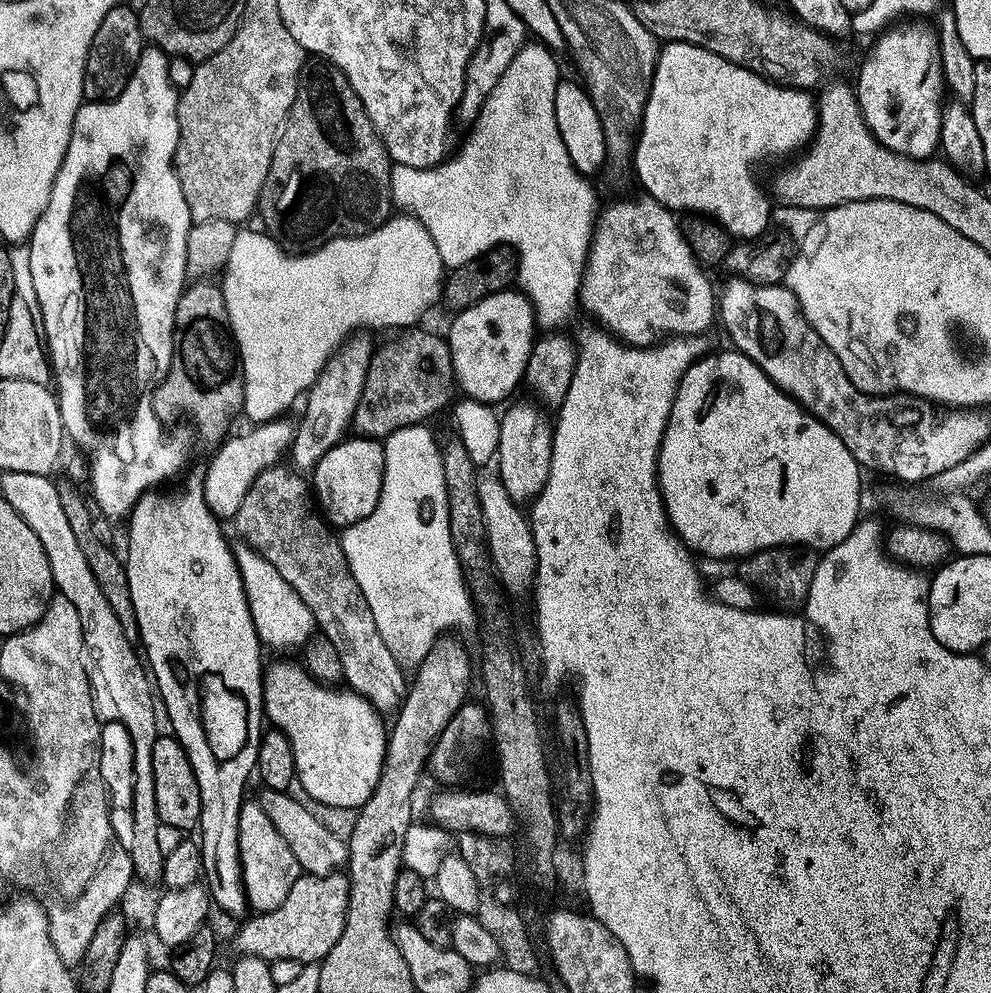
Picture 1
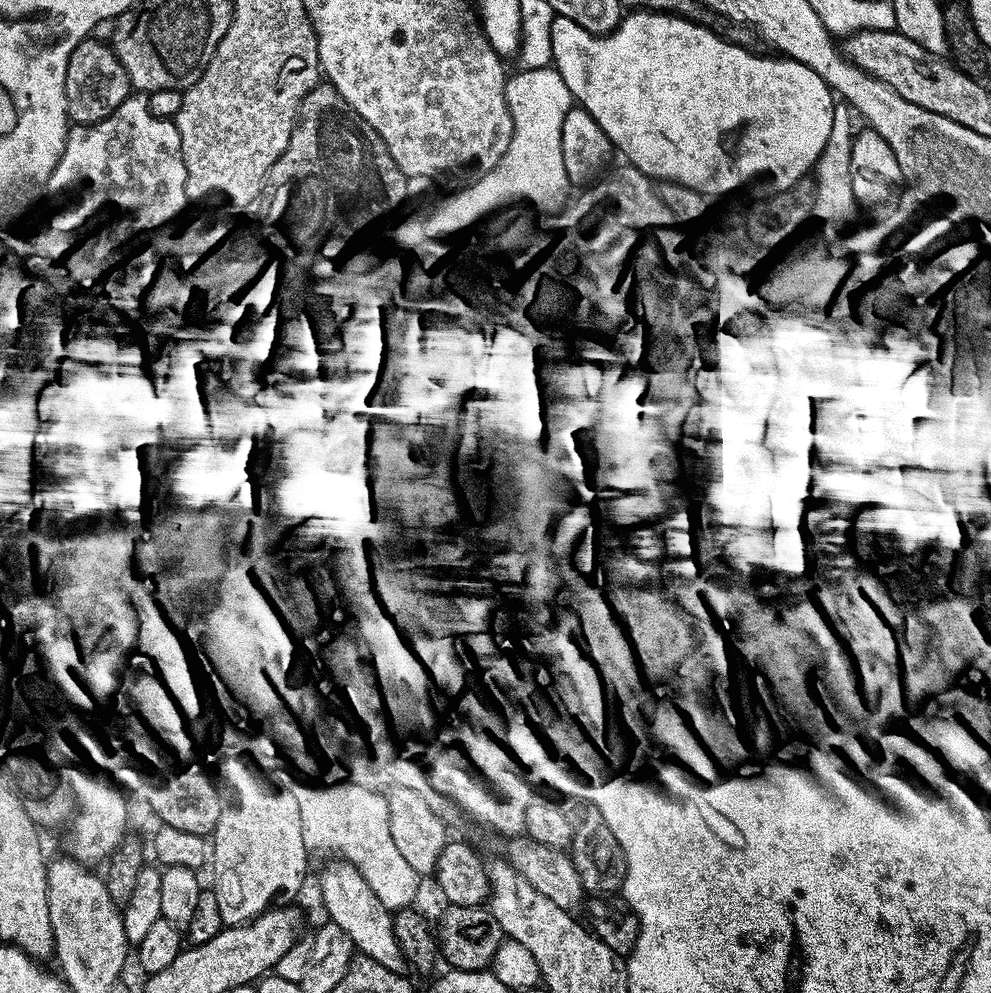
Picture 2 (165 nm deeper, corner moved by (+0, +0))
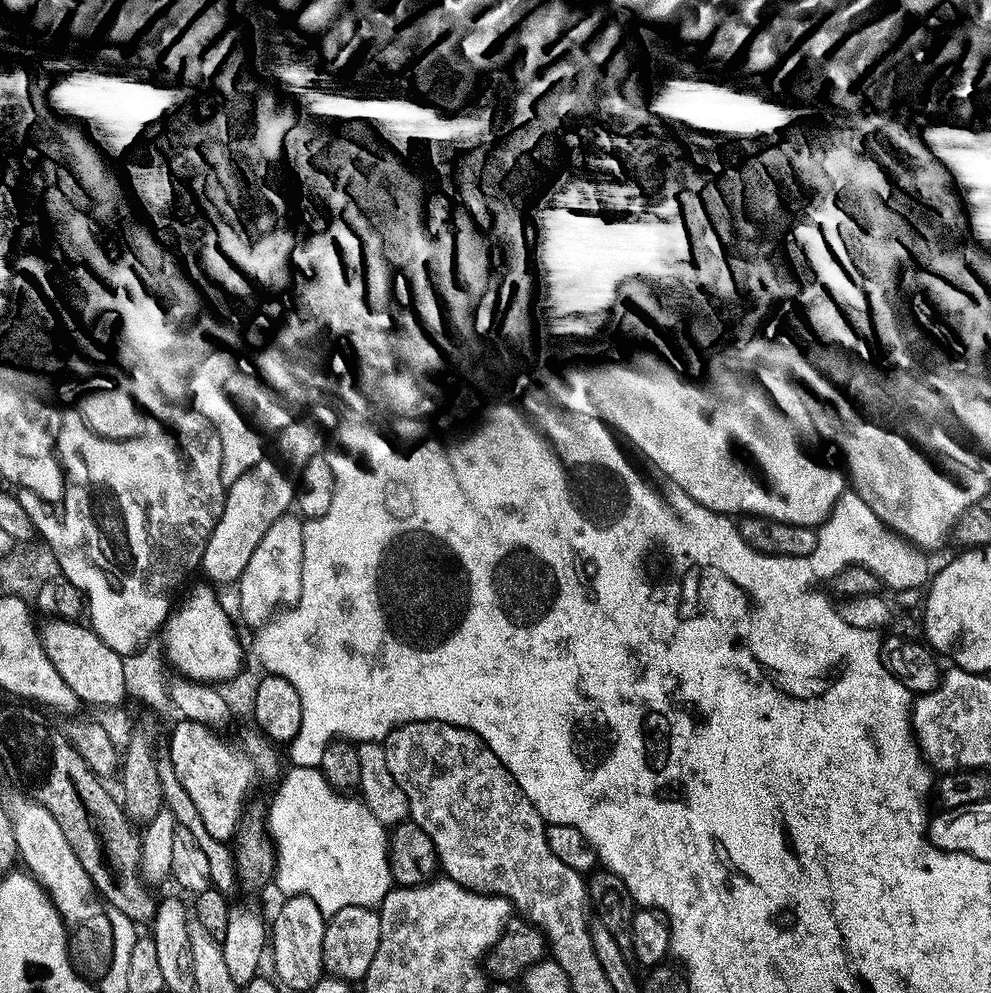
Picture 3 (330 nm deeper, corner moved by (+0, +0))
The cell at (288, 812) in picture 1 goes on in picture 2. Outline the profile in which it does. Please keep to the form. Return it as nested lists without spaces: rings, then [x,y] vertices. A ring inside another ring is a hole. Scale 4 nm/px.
[[[340,858],[333,859],[320,872],[320,896],[324,899],[324,908],[328,911],[327,919],[342,926],[352,940],[352,947],[357,953],[382,962],[386,970],[403,973],[406,968],[405,957],[394,938],[392,912],[384,908],[374,894],[374,890],[356,872],[356,869]]]

